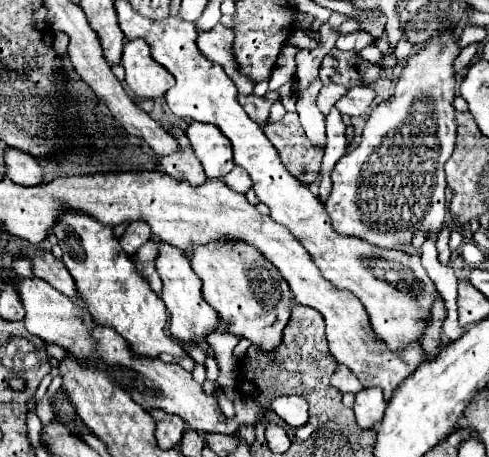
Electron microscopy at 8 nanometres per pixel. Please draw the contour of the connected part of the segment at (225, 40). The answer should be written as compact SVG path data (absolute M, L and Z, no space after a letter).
M217 24L209 32L199 32L197 46L205 58L209 58L211 62L217 62L225 68L227 76L235 82L235 86L241 94L249 96L249 94L253 94L255 84L253 84L253 80L249 80L249 76L241 74L241 68L233 56L233 40L235 40L233 30L225 28L223 24Z

